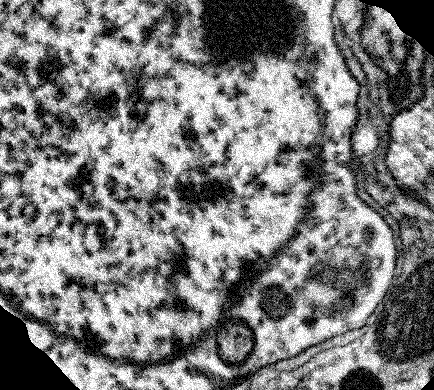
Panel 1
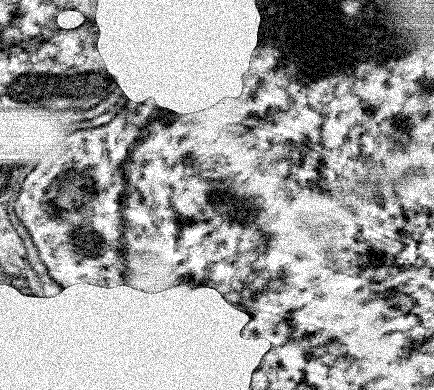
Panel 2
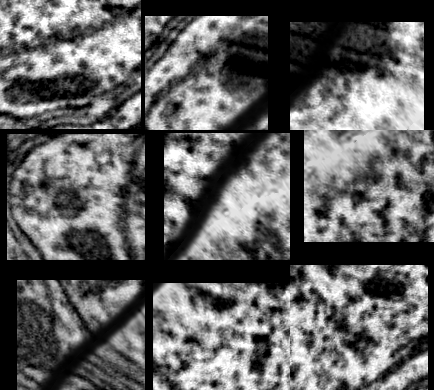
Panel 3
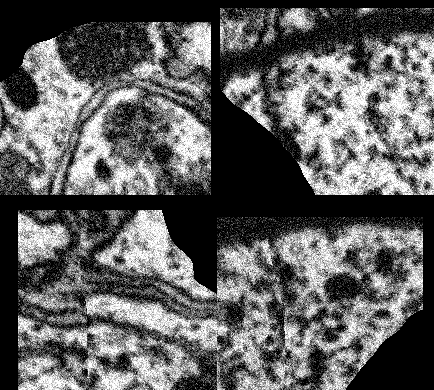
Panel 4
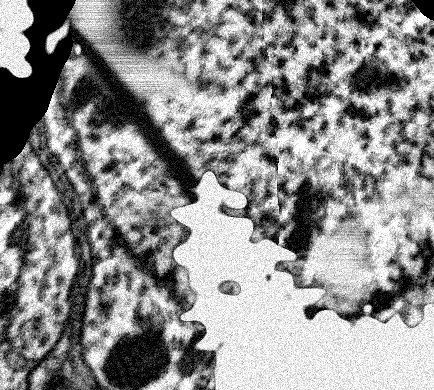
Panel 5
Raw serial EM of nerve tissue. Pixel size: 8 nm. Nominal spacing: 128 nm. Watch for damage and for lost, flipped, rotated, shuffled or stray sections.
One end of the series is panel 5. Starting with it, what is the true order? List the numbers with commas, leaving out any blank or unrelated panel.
5, 3, 2, 1, 4

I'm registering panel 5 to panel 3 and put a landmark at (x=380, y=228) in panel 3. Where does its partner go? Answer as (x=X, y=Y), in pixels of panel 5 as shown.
(x=329, y=74)

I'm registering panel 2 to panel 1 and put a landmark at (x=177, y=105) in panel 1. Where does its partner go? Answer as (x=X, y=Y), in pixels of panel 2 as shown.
(x=301, y=138)

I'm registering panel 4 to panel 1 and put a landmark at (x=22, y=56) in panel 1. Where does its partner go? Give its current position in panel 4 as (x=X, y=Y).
(x=323, y=384)

